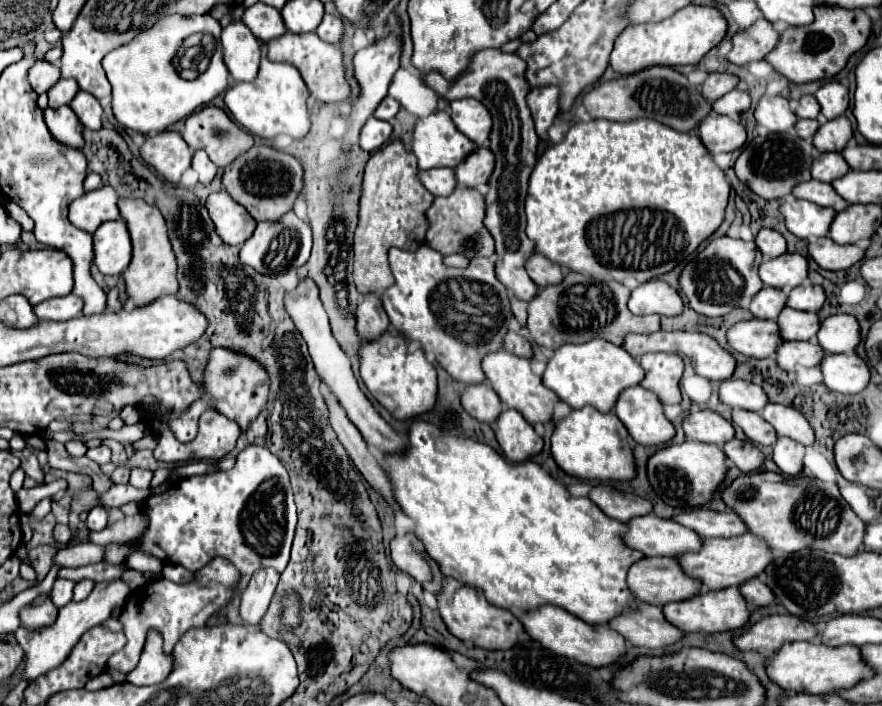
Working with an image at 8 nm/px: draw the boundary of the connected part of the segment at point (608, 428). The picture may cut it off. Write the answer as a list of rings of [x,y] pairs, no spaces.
[[[590,405],[572,409],[566,417],[556,421],[550,441],[554,461],[572,477],[592,481],[626,481],[634,477],[634,457],[628,441],[628,431],[612,411],[600,413]]]

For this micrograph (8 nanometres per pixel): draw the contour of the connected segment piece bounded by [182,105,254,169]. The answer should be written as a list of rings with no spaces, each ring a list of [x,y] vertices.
[[[206,105],[198,111],[194,111],[188,119],[186,119],[186,125],[184,125],[184,133],[182,133],[184,141],[188,143],[190,149],[198,151],[198,149],[204,149],[210,157],[210,161],[224,169],[228,167],[238,155],[242,155],[244,151],[248,151],[252,145],[254,145],[254,139],[248,131],[244,131],[238,123],[234,123],[228,113],[220,107],[212,107],[212,105]]]

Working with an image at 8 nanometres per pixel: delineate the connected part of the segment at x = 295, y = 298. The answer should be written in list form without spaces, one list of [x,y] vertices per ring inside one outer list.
[[[312,279],[300,281],[298,287],[286,295],[286,309],[288,309],[296,329],[302,333],[304,341],[308,343],[308,351],[310,351],[310,357],[314,361],[314,367],[316,367],[316,373],[318,373],[320,381],[334,393],[334,397],[338,399],[338,403],[346,411],[348,419],[358,427],[358,431],[362,433],[366,443],[370,447],[376,447],[378,453],[402,451],[402,447],[404,447],[402,439],[394,433],[394,429],[380,417],[380,413],[372,407],[372,403],[360,391],[358,381],[356,381],[356,377],[354,377],[354,373],[350,369],[350,359],[340,349],[338,341],[332,335],[332,329],[330,329],[330,323],[328,323],[328,315],[326,315],[326,311],[322,307],[322,301],[318,297],[316,283]]]

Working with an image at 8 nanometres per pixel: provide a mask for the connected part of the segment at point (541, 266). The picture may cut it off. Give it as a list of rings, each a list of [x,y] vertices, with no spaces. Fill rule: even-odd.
[[[532,253],[526,261],[526,271],[532,277],[532,281],[538,287],[548,287],[548,285],[556,285],[562,281],[562,271],[560,265],[548,261],[544,255]]]

